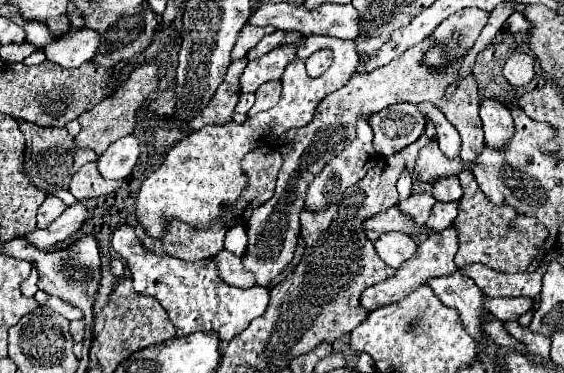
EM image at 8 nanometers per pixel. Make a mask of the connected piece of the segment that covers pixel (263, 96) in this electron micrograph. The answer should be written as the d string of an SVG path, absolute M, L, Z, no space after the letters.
M272 81L272 83L264 83L264 85L260 85L260 89L256 91L256 103L254 103L254 107L252 107L246 115L252 117L254 113L268 111L272 105L278 103L278 99L280 99L280 91L282 91L280 81Z

